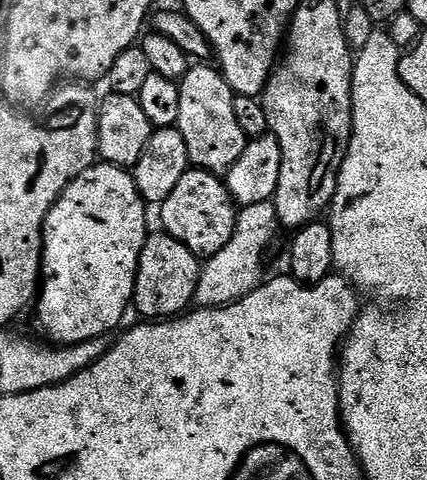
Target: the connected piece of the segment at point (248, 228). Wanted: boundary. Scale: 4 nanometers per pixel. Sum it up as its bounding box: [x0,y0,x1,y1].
[194,202,280,308]

